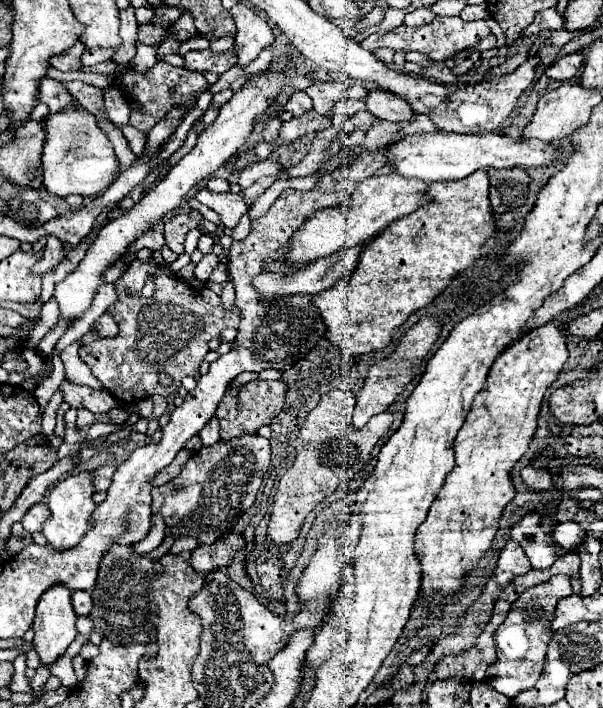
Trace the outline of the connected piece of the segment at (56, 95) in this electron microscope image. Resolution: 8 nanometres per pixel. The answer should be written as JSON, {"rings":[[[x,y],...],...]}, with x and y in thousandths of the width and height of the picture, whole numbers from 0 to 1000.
{"rings":[[[70,110],[66,116],[66,133],[63,144],[80,147],[83,158],[100,158],[116,150],[133,150],[129,141],[113,130],[103,113],[86,113],[86,110]]]}

